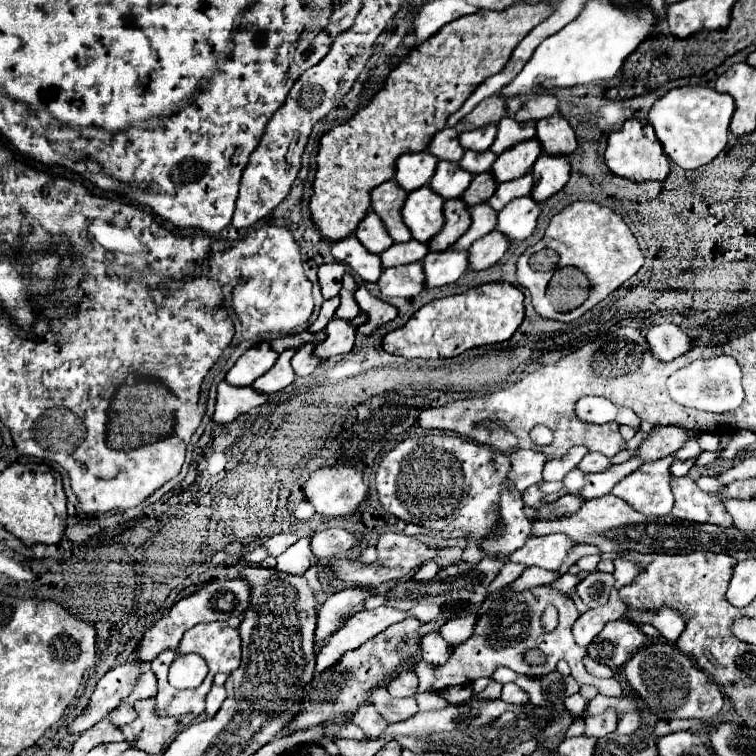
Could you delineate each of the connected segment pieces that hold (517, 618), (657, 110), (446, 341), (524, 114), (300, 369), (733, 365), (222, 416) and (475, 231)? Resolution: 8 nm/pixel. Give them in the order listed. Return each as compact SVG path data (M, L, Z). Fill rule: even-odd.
M539 585L533 589L519 591L519 593L513 589L505 589L501 593L501 597L493 599L489 609L483 615L479 615L473 635L467 641L463 641L461 645L453 647L453 653L443 667L433 667L435 683L431 685L431 691L441 693L449 687L471 683L479 677L491 677L497 667L509 667L515 673L523 673L523 675L539 679L539 677L545 677L547 673L555 671L555 665L559 663L559 659L565 659L579 685L583 685L583 683L595 685L595 689L601 695L623 697L623 689L617 679L597 679L587 673L587 669L583 665L583 657L587 655L587 649L579 647L571 633L571 627L577 617L579 617L579 611L577 611L575 603L571 601L571 597L567 597L565 593L557 591L551 585ZM547 605L555 605L559 609L559 625L553 633L545 633L543 625L541 625L541 613ZM531 649L539 649L545 655L547 663L543 663L543 665L525 663L525 653Z
M677 87L659 97L649 111L649 125L653 125L665 155L681 169L699 169L711 163L727 145L729 123L735 111L733 97L717 93L709 87Z
M485 283L477 289L437 299L421 307L409 323L387 333L381 347L387 353L401 357L457 357L467 349L501 343L513 337L523 321L523 293L511 283Z
M539 93L533 99L525 101L523 107L515 113L515 119L525 121L539 121L543 117L549 117L557 111L557 97L551 93Z
M309 341L309 343L307 343L307 345L303 345L301 349L297 349L297 353L295 353L293 361L291 361L297 377L303 377L303 375L313 373L313 371L315 371L315 367L321 363L321 359L313 355L313 347L315 347L315 343L313 343L313 341Z
M727 355L693 361L691 365L675 371L667 379L667 391L675 403L685 405L685 407L695 407L701 411L709 411L709 413L733 411L741 405L741 401L745 397L743 385L741 385L741 369L739 369L737 361Z
M227 381L219 383L217 389L217 409L213 415L215 423L231 423L237 415L247 413L249 409L263 405L267 401L267 395L261 391L255 391L251 385L249 387L235 387L229 385Z
M489 203L473 205L471 207L471 217L473 217L471 227L467 229L467 233L463 237L459 237L459 241L453 245L453 249L469 249L473 241L487 235L497 225L497 211Z

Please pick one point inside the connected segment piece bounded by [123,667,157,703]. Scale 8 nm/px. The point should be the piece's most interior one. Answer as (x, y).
(146, 686)

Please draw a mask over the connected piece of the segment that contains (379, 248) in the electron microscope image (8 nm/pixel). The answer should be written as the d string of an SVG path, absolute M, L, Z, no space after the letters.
M369 209L367 217L359 223L359 227L355 229L355 235L371 253L377 253L377 255L393 245L391 235L387 233L387 229L385 229L383 221L377 217L377 213L373 213L373 209Z

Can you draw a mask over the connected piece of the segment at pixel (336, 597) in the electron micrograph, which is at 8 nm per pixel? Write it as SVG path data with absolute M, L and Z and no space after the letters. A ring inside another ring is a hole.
M353 585L327 597L327 601L319 607L317 615L317 633L315 633L317 649L325 645L325 641L347 621L349 613L361 609L361 603L371 595L371 591L373 591L371 587Z

